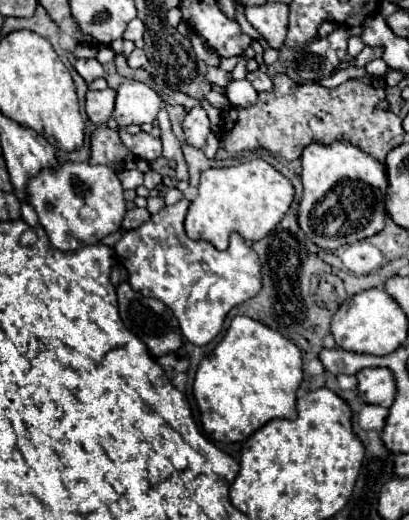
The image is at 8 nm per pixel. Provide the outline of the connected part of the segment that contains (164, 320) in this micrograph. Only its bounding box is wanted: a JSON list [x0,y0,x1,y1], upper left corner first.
[117,283,183,357]

